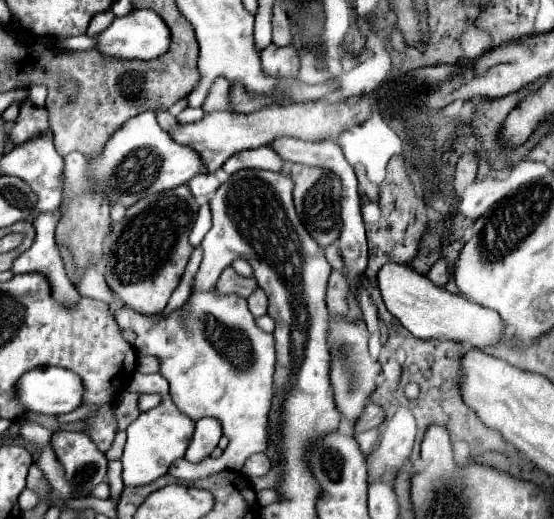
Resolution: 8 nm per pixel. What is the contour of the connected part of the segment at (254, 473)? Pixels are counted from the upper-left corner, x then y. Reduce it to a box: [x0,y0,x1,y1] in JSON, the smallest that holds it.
[242,454,270,480]

